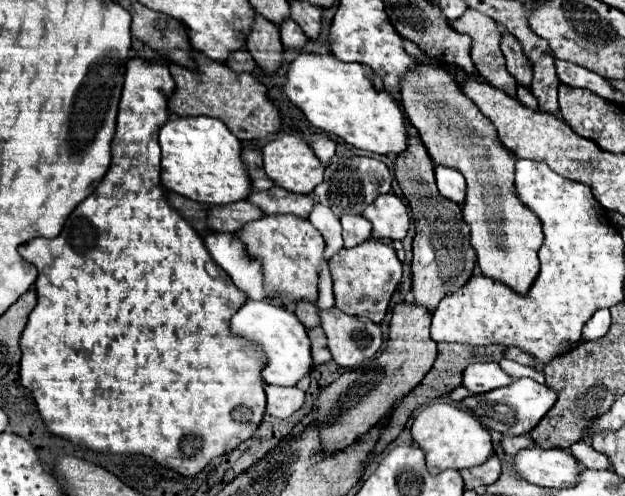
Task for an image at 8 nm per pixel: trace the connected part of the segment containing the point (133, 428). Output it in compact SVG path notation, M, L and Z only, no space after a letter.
M131 58L127 62L125 72L125 84L119 100L119 114L117 114L117 128L111 142L111 166L95 192L85 198L67 218L61 234L53 240L35 238L19 246L19 254L31 262L37 270L37 306L29 314L29 322L21 336L21 384L31 390L37 410L47 426L47 430L55 436L61 436L65 440L71 440L73 444L85 446L89 450L101 452L101 454L143 454L153 458L157 464L171 468L179 472L181 476L195 476L199 474L213 458L223 456L231 450L235 450L241 442L249 440L255 430L261 424L261 418L265 414L265 382L259 376L265 366L265 356L257 346L251 342L241 342L237 336L229 332L229 318L239 310L239 306L247 300L245 294L237 292L233 282L229 282L229 276L225 270L221 270L211 258L209 252L205 252L205 244L201 242L201 236L169 206L165 198L165 190L159 182L159 160L161 160L161 148L159 148L159 128L161 122L167 122L167 100L173 92L173 78L167 68L167 60L155 60L147 62L143 58Z

